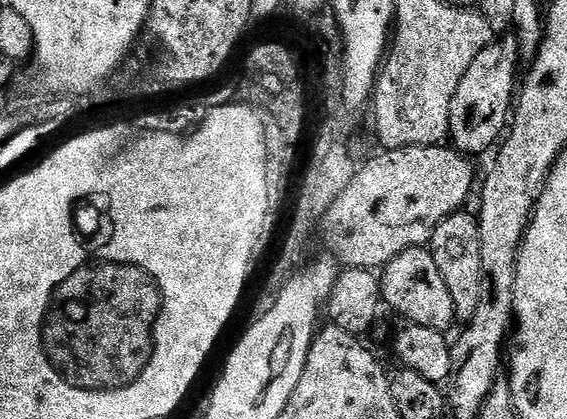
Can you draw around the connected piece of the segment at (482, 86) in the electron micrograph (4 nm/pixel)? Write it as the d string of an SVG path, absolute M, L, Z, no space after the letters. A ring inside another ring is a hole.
M508 32L504 38L491 41L476 56L464 78L460 80L459 89L452 98L449 111L449 135L451 145L463 155L474 158L476 154L488 151L503 137L507 129L516 91L518 88L518 60L521 48L517 35Z

